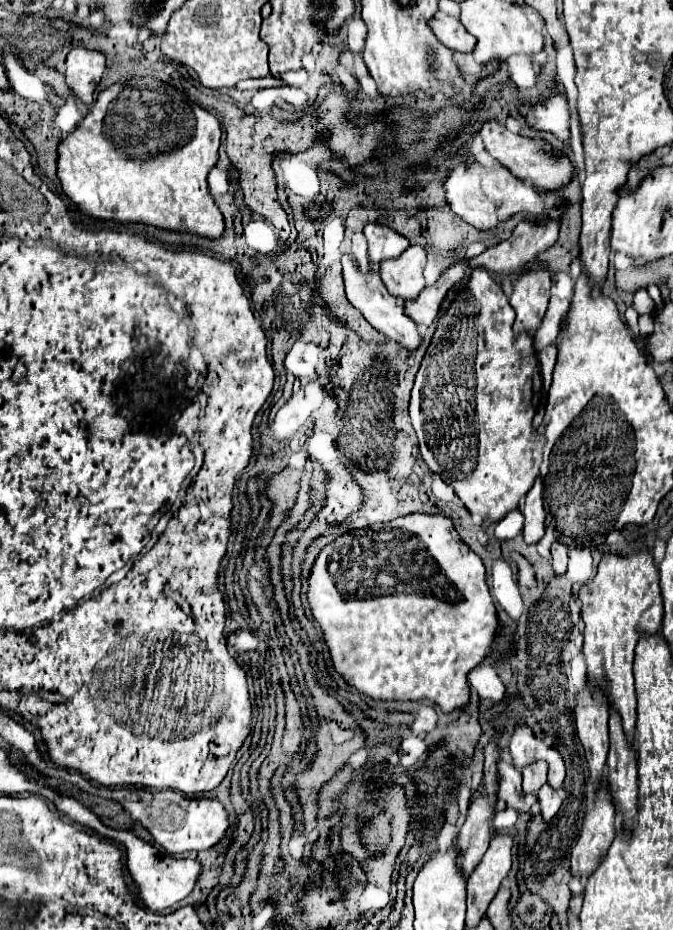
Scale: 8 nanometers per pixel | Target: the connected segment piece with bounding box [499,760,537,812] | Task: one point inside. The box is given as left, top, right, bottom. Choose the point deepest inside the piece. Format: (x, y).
(510, 791)

